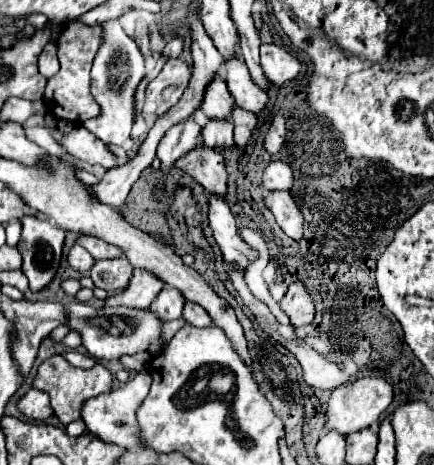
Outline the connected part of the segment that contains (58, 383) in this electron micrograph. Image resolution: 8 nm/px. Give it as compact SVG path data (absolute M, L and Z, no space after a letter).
M52 356L40 364L38 374L34 378L34 388L46 390L50 394L54 414L60 418L62 424L68 424L80 418L80 408L86 402L86 398L112 390L112 382L114 382L114 376L104 366L94 366L92 370L80 370L68 364L68 360L64 360L62 356Z

